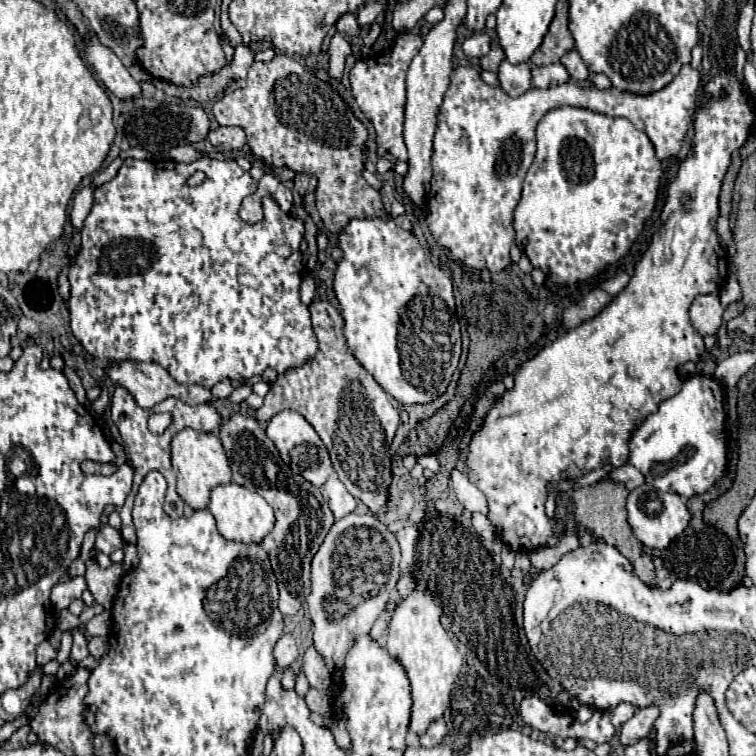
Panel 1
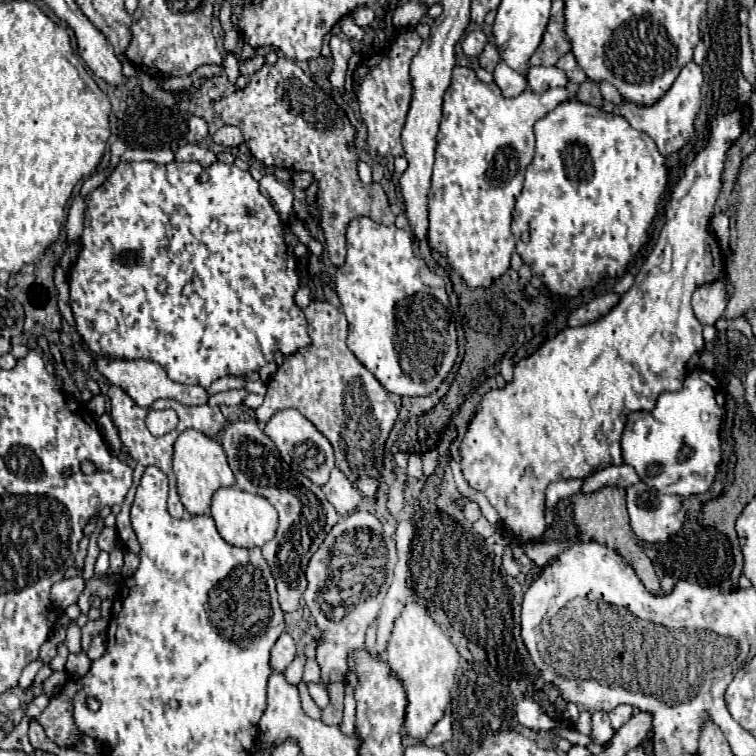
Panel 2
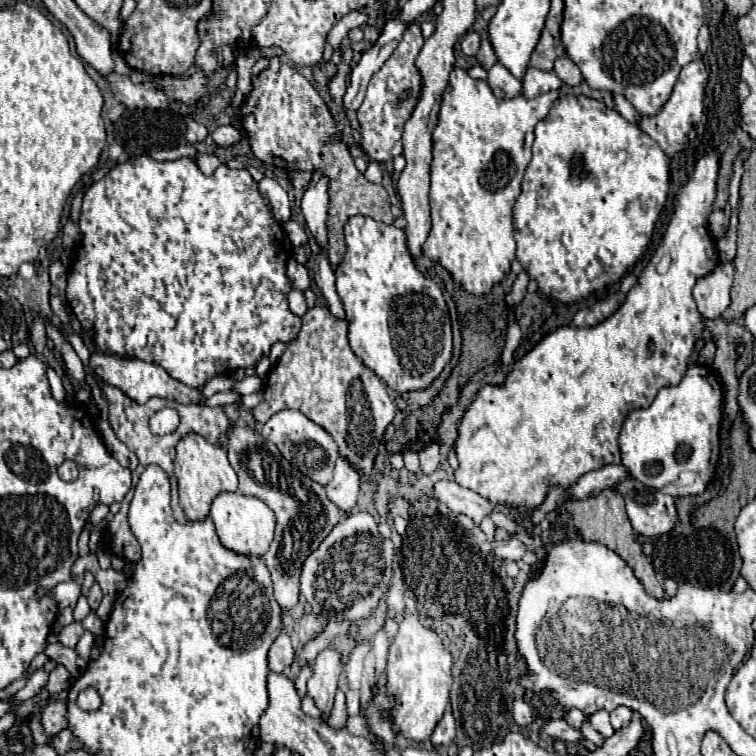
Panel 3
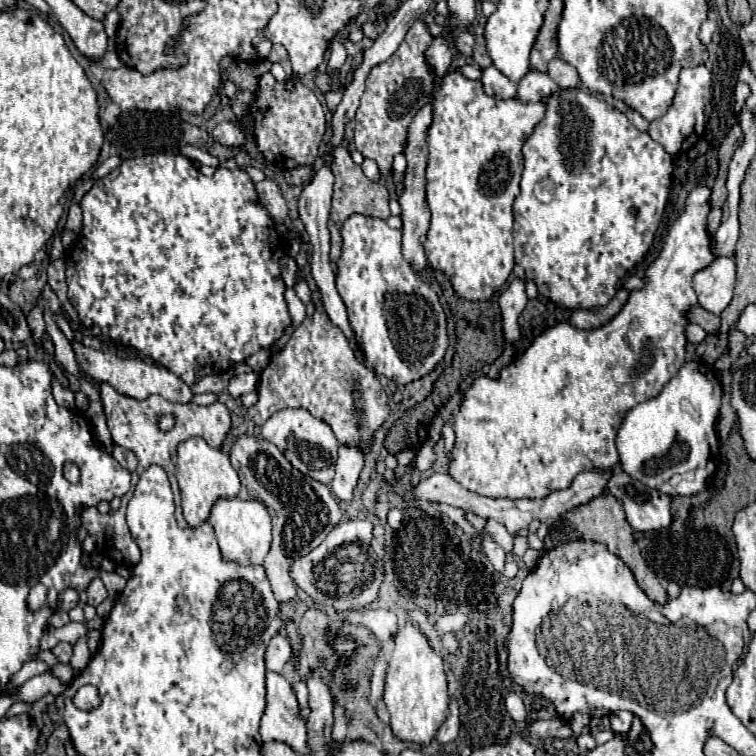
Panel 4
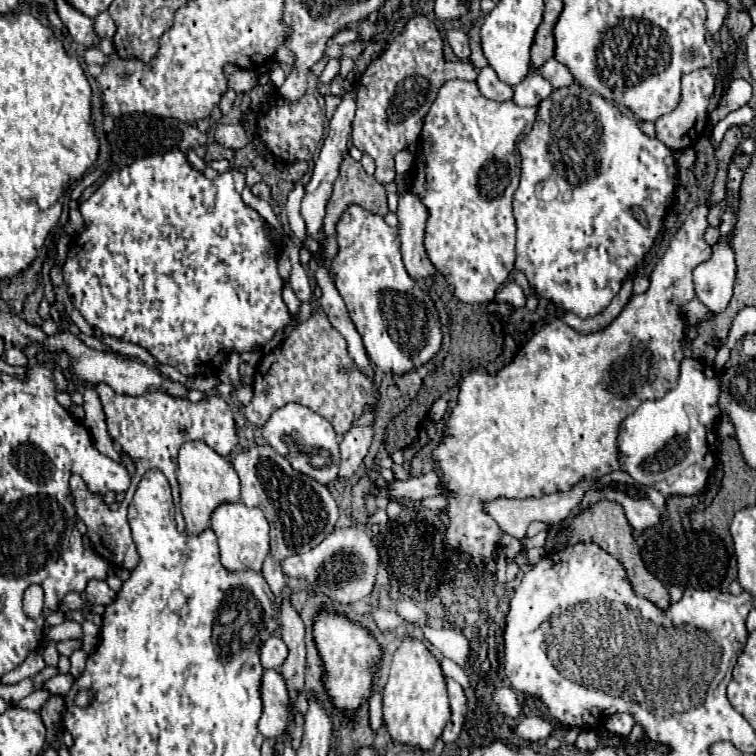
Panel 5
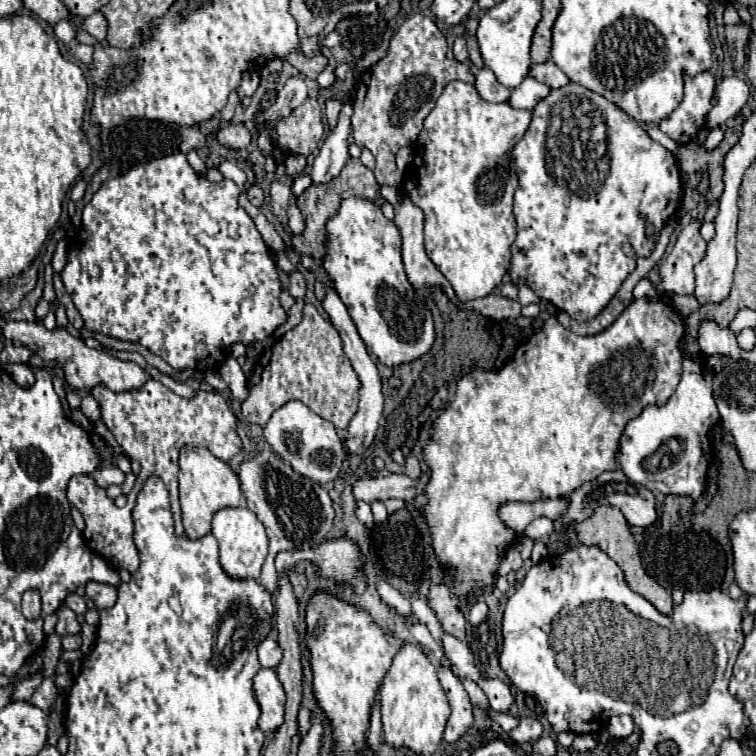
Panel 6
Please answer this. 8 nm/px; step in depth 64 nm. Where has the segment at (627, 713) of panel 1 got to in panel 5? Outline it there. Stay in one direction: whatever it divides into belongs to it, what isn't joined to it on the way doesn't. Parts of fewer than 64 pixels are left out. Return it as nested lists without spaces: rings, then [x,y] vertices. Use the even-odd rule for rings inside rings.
[[[622,712],[610,716],[608,722],[606,722],[608,732],[614,732],[618,736],[628,736],[630,730],[632,730],[632,726],[634,726],[634,718],[630,714],[622,714]]]

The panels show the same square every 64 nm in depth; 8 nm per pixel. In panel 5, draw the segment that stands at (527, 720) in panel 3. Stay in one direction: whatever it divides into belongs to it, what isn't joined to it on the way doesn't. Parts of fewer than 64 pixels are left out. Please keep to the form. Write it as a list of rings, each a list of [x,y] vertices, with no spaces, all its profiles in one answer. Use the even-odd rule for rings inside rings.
[[[498,688],[494,692],[494,700],[506,716],[510,716],[510,718],[520,718],[522,716],[522,706],[520,706],[512,688]]]

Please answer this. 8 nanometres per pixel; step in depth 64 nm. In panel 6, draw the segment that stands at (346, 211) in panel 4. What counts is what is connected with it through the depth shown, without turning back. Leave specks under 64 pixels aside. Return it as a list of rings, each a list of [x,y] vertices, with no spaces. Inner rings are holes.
[[[352,158],[346,162],[346,166],[342,168],[342,174],[336,180],[332,180],[326,186],[312,186],[312,188],[308,188],[297,199],[301,213],[306,218],[306,230],[300,236],[294,236],[294,248],[296,248],[296,252],[298,254],[310,254],[312,258],[322,260],[326,256],[326,242],[328,242],[326,222],[338,212],[342,200],[352,198],[352,196],[358,196],[358,198],[370,200],[378,208],[382,208],[384,198],[380,198],[378,192],[380,192],[380,186],[376,184],[376,178],[374,178],[372,170],[368,170],[360,160],[352,160]]]

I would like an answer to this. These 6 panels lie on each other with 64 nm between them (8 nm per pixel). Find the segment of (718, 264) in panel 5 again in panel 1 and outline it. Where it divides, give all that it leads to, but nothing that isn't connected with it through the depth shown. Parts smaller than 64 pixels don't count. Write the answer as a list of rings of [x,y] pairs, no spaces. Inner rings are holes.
[[[698,296],[690,306],[690,320],[694,330],[704,336],[716,336],[722,326],[722,308],[718,296]]]

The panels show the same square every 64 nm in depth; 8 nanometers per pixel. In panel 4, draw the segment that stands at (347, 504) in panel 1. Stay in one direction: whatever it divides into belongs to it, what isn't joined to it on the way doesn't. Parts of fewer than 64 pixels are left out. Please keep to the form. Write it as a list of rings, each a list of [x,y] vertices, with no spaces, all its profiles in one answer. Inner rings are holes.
[[[340,446],[338,462],[336,462],[336,476],[330,484],[330,492],[336,500],[346,502],[346,504],[352,502],[362,466],[364,466],[364,454],[358,448]]]

